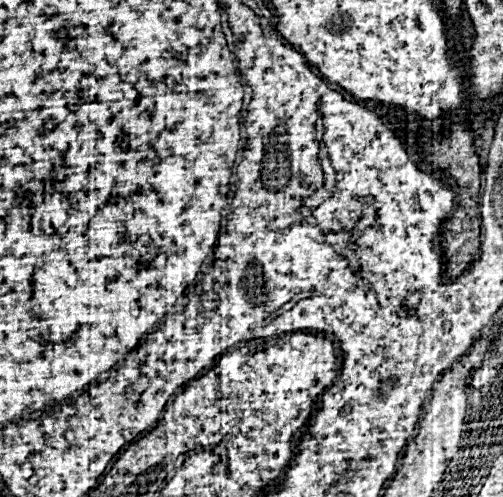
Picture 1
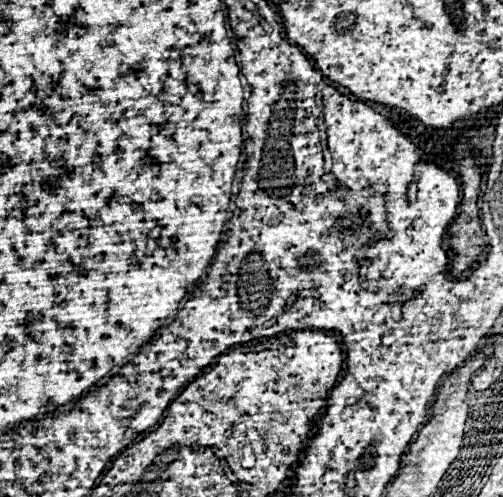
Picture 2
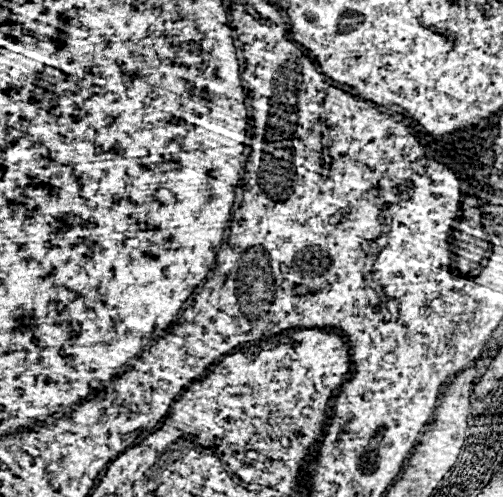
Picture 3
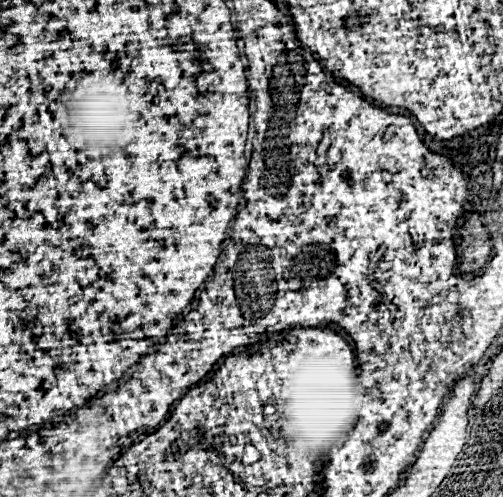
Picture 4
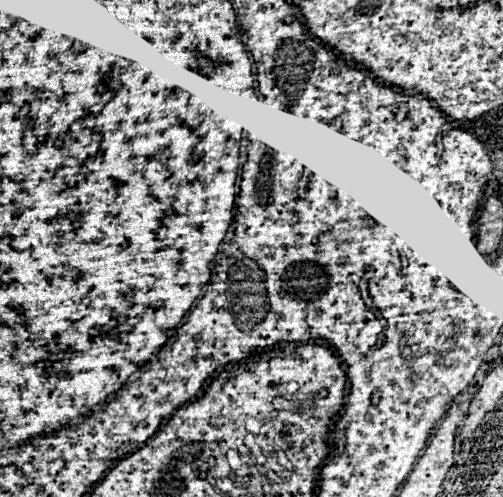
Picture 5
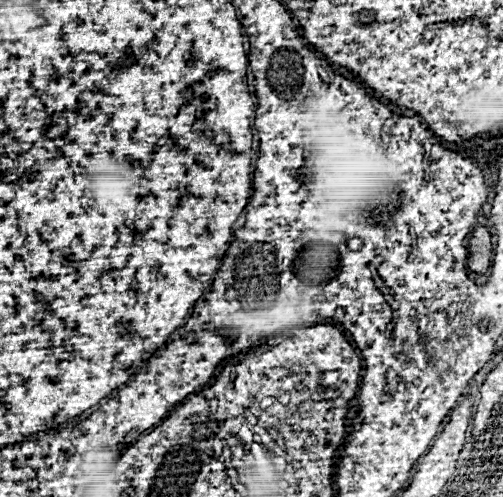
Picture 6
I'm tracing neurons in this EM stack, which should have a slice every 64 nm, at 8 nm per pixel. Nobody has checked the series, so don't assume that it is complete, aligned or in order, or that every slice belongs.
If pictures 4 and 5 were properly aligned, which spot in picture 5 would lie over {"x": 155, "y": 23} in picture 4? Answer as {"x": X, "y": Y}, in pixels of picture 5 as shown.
{"x": 158, "y": 18}

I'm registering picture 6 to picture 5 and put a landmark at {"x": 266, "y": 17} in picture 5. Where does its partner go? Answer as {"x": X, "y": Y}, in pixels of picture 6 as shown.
{"x": 263, "y": 22}

